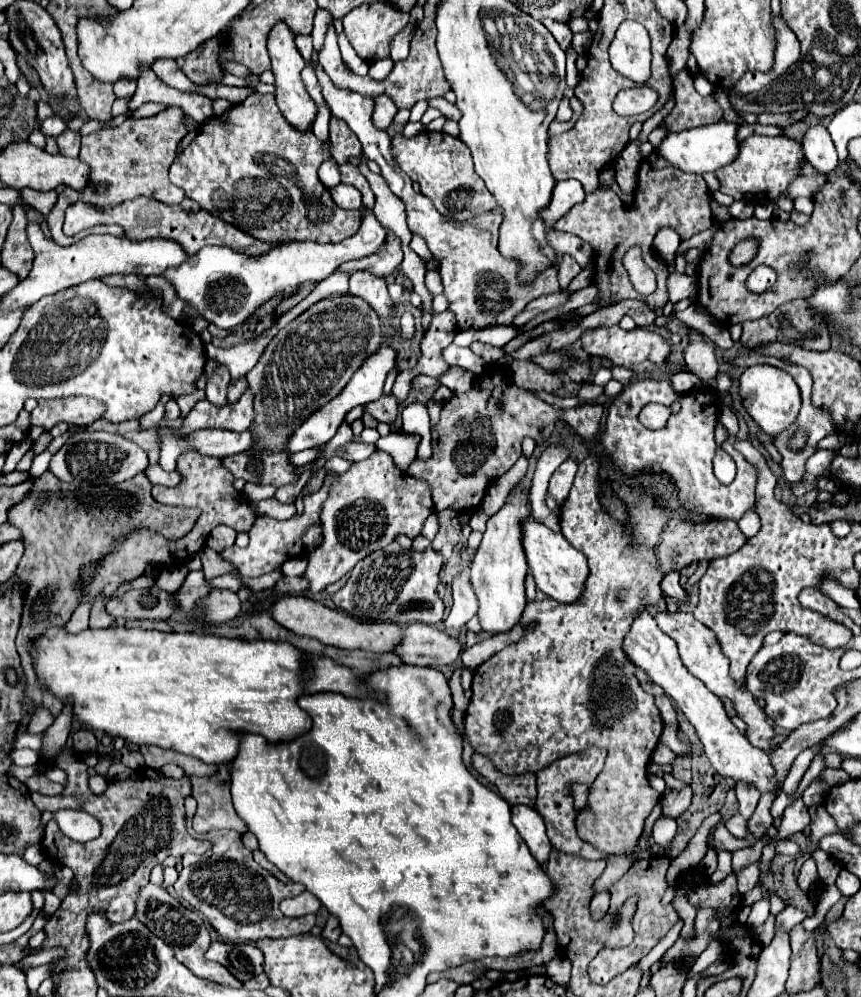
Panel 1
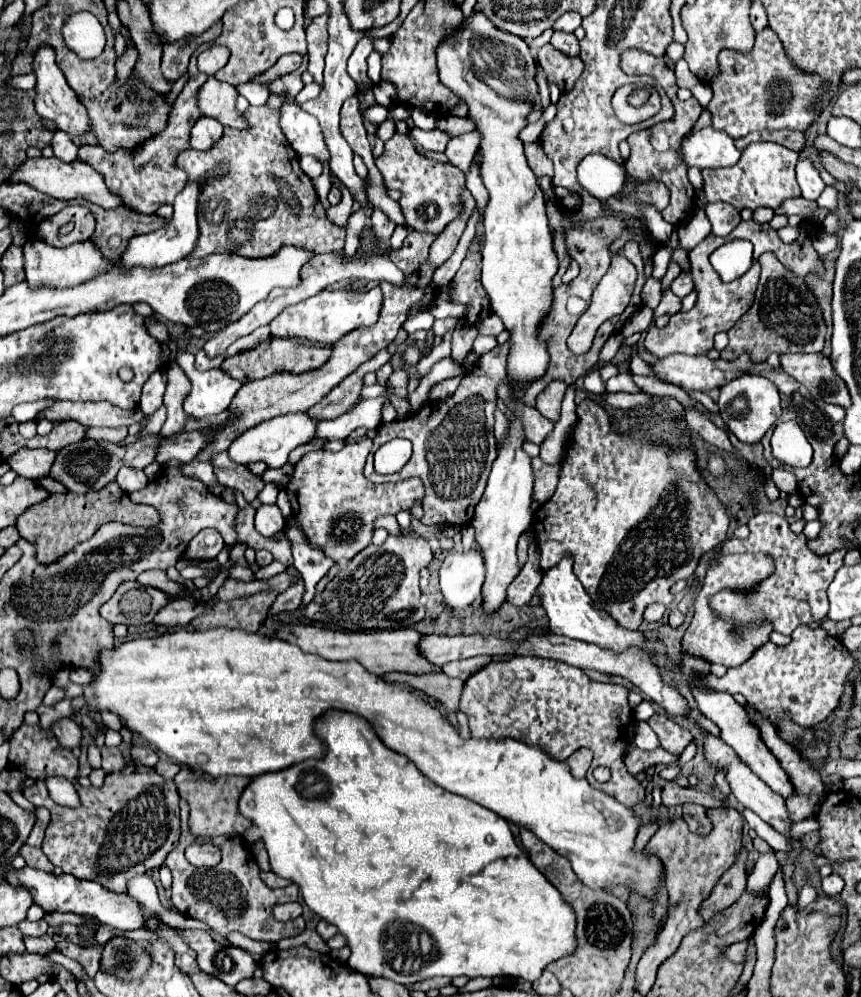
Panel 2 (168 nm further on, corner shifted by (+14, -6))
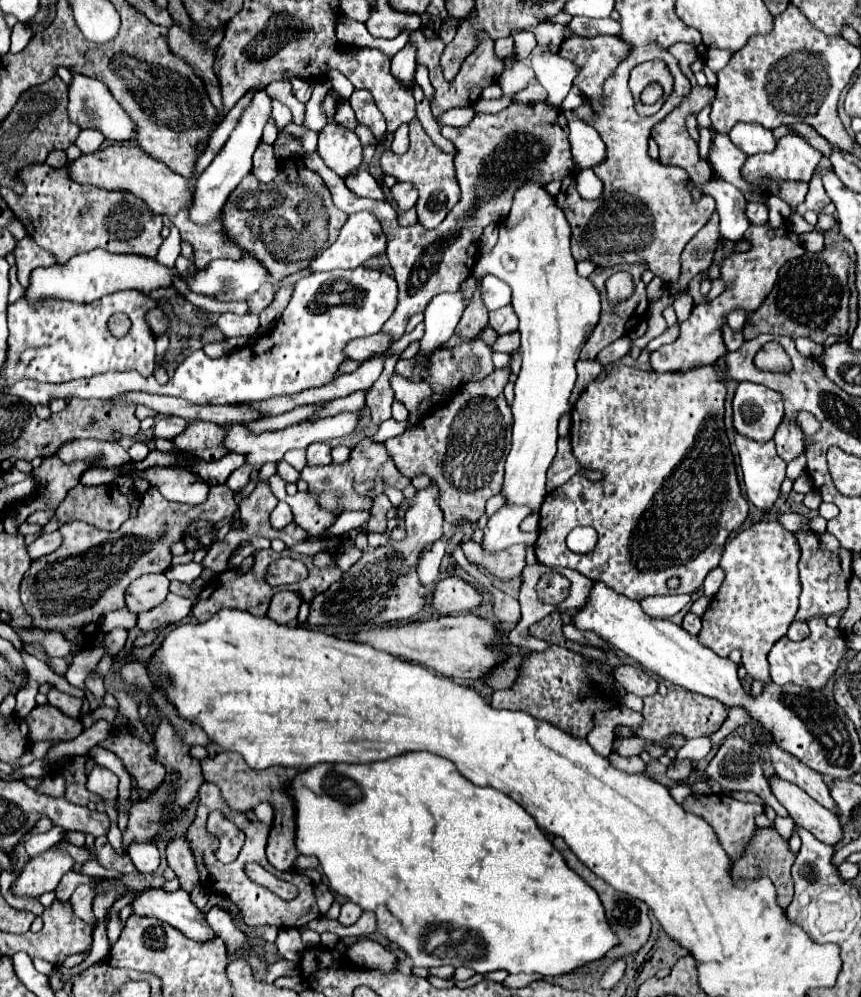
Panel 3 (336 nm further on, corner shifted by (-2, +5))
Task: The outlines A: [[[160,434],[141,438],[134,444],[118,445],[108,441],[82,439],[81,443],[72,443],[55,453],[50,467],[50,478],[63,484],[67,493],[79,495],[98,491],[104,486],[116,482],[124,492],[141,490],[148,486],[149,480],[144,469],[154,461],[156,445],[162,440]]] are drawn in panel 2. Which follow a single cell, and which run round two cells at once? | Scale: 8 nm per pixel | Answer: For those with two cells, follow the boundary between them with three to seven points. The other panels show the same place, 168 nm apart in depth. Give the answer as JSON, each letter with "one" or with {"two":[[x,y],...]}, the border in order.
{"A":{"two":[[143,469],[123,466],[115,475],[115,480]]}}

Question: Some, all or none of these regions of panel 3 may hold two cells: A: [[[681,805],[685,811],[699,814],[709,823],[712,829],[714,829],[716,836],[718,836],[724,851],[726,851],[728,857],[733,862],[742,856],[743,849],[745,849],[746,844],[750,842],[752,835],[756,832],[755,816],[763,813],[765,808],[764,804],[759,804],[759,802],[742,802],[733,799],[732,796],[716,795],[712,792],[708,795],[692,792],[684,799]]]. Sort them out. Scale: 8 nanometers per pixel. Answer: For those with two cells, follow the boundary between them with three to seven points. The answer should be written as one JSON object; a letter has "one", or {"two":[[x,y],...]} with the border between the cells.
{"A":"one"}

